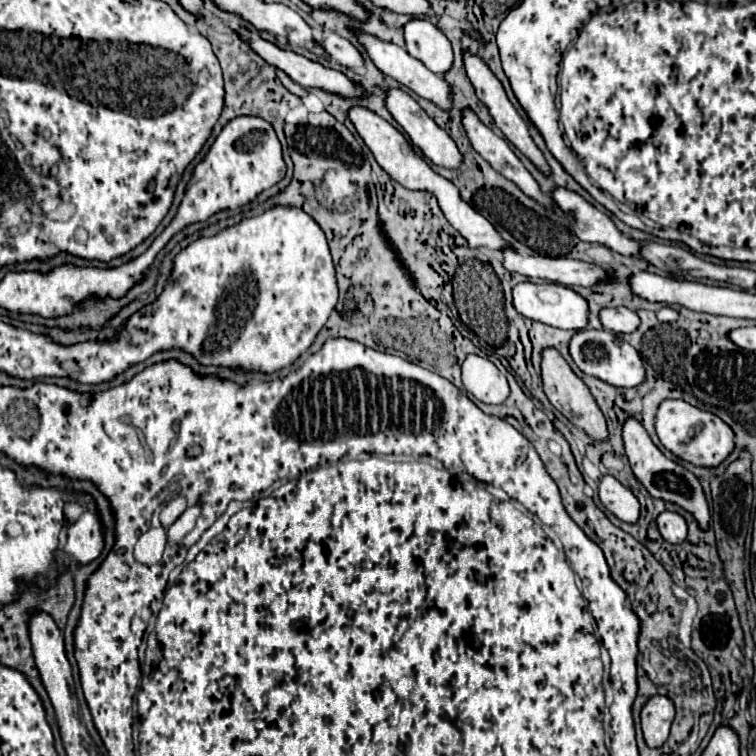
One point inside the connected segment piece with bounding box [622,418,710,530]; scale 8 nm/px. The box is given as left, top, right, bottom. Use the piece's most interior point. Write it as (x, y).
(665, 479)

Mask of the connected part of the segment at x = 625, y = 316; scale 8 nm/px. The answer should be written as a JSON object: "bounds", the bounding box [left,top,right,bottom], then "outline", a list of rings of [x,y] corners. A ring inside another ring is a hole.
{"bounds":[600,308,640,334],"outline":[[[604,308],[600,312],[600,320],[604,324],[606,330],[610,332],[616,332],[616,334],[628,334],[628,332],[634,332],[638,326],[640,326],[640,320],[638,320],[638,314],[630,308]]]}

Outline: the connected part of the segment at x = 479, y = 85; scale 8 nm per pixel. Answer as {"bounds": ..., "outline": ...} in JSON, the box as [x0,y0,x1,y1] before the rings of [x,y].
{"bounds":[462,50,550,174],"outline":[[[462,50],[462,60],[464,60],[466,76],[470,78],[470,82],[472,82],[474,90],[476,90],[478,100],[488,108],[488,112],[490,112],[490,116],[492,116],[494,124],[502,130],[502,134],[508,138],[508,142],[510,142],[510,144],[514,144],[522,154],[526,154],[526,156],[528,156],[528,158],[538,166],[538,170],[540,170],[540,172],[550,174],[550,168],[548,168],[548,164],[546,164],[546,160],[544,160],[542,152],[540,152],[540,150],[536,148],[536,144],[532,142],[532,138],[530,138],[530,134],[528,134],[528,128],[526,128],[524,120],[520,118],[520,114],[516,112],[516,108],[514,108],[514,106],[512,106],[512,102],[508,100],[508,96],[506,96],[506,92],[504,92],[504,88],[502,88],[500,80],[492,74],[492,70],[486,66],[486,62],[484,62],[480,56],[470,54],[470,50]]]}

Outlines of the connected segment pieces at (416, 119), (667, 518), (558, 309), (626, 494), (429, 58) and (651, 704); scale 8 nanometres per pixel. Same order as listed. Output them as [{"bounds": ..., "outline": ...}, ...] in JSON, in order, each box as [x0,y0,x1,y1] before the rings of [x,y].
[{"bounds":[386,90,462,168],"outline":[[[390,90],[386,106],[394,120],[408,132],[414,146],[418,146],[424,156],[444,168],[460,168],[462,154],[458,152],[454,140],[436,126],[436,122],[402,90]]]},{"bounds":[658,512,688,544],"outline":[[[662,512],[658,516],[658,528],[662,538],[670,544],[682,544],[688,534],[688,524],[678,512]]]},{"bounds":[512,282,588,330],"outline":[[[522,282],[522,284],[514,286],[512,296],[514,296],[514,308],[530,320],[550,324],[556,328],[564,328],[564,330],[582,330],[588,324],[588,302],[586,302],[586,298],[582,298],[580,294],[576,294],[568,286],[552,284],[552,282],[544,282],[544,284]]]},{"bounds":[600,476,640,524],"outline":[[[604,476],[600,480],[600,500],[602,504],[622,522],[634,524],[640,516],[640,502],[638,498],[630,492],[630,488],[626,488],[624,484],[620,484],[614,476]]]},{"bounds":[404,18,452,74],"outline":[[[412,18],[404,24],[406,52],[420,60],[428,70],[444,74],[452,66],[452,46],[430,20]]]},{"bounds":[642,696,674,748],"outline":[[[652,696],[642,708],[642,732],[650,748],[660,748],[670,734],[674,720],[674,702],[668,696]]]}]

